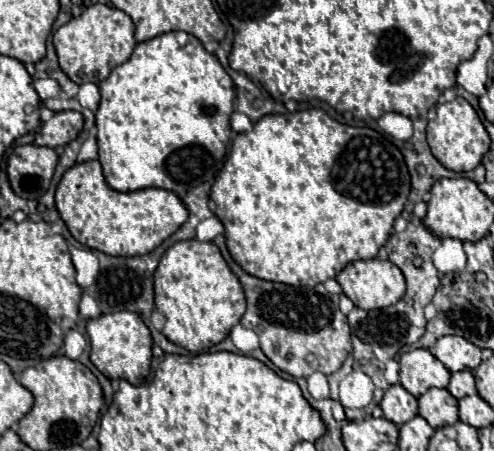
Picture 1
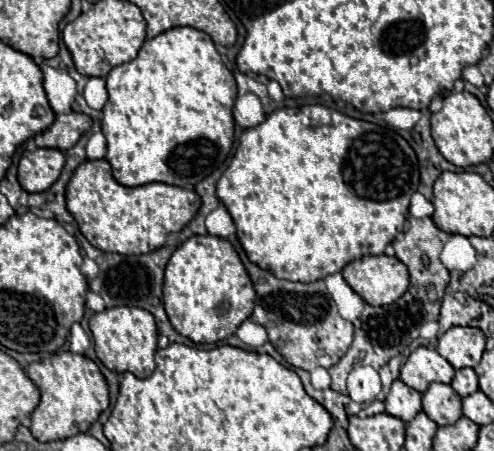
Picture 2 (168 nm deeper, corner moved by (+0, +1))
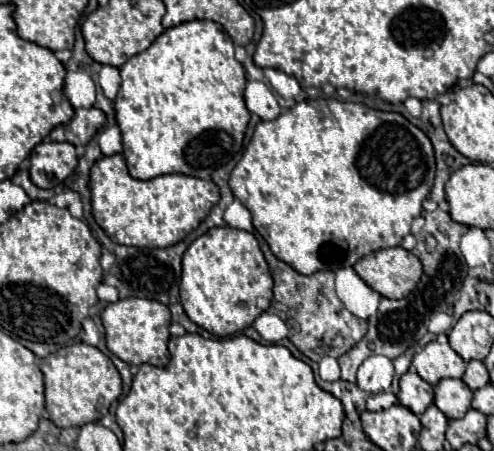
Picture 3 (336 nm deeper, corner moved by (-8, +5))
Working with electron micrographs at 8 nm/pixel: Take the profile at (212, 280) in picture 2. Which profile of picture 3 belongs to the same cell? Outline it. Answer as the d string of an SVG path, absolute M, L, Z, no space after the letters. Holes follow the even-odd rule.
M214 227L206 233L210 235L198 237L182 257L180 303L198 327L214 337L228 337L250 327L268 309L272 277L252 233L232 227Z

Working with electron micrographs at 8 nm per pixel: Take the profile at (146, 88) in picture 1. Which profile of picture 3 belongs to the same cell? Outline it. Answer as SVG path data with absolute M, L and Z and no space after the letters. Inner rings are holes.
M188 21L166 29L146 51L128 59L120 67L120 75L122 85L114 109L122 133L122 155L134 179L154 179L168 173L210 179L212 171L226 165L242 149L250 121L250 111L244 105L246 73L234 57L232 39L218 23Z

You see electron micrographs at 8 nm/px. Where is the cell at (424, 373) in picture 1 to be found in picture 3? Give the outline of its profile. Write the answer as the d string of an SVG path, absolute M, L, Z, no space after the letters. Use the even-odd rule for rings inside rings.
M430 341L418 355L414 355L412 365L416 367L418 375L430 385L436 385L446 377L460 379L466 369L462 357L448 343L442 345L438 341Z

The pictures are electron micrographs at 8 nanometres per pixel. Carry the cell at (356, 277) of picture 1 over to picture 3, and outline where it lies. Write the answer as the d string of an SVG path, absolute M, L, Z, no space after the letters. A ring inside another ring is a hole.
M402 247L380 249L362 257L354 271L376 293L388 299L404 299L422 277L422 263Z

